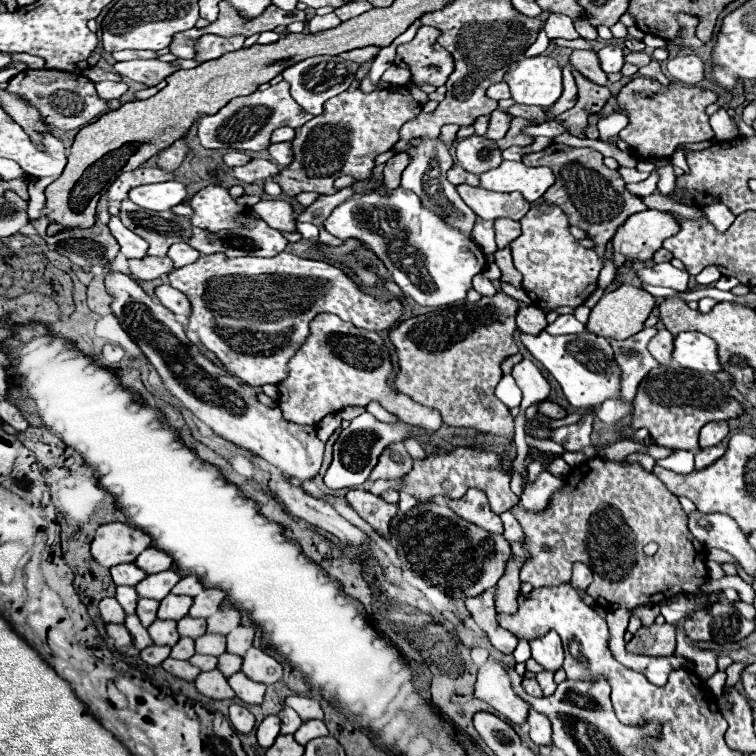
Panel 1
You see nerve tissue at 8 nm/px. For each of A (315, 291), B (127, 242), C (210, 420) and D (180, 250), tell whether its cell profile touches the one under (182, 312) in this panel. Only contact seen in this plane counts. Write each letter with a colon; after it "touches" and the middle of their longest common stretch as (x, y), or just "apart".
A: touches (185, 295)
B: apart
C: touches (170, 310)
D: apart

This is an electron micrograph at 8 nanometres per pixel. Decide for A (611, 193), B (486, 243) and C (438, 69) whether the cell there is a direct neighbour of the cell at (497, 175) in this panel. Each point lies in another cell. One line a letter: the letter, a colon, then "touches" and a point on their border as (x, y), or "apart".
A: touches (547, 167)
B: apart
C: apart

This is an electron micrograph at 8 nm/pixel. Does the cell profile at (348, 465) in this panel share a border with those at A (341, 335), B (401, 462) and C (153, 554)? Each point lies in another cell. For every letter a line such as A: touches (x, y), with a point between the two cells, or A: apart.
A: touches (413, 424)
B: touches (381, 454)
C: apart

